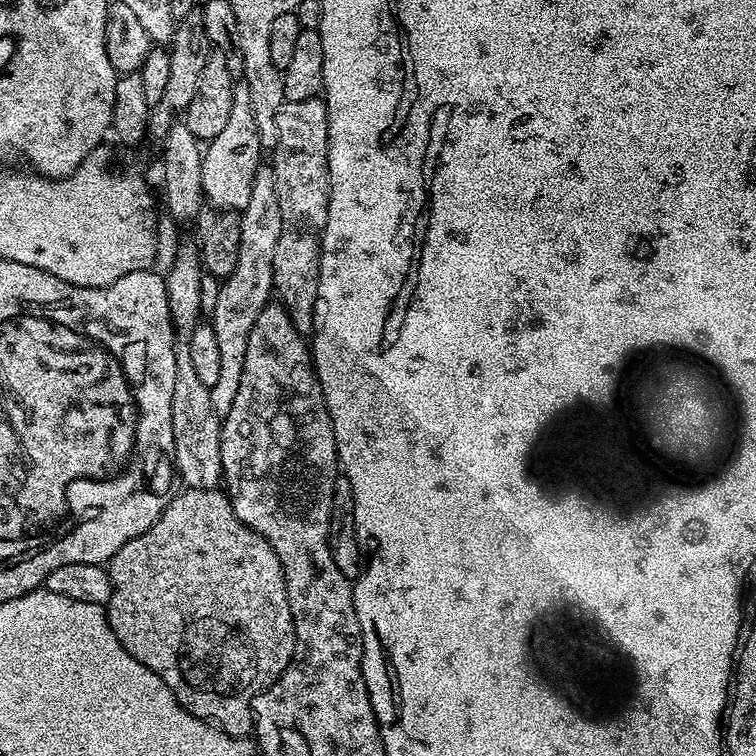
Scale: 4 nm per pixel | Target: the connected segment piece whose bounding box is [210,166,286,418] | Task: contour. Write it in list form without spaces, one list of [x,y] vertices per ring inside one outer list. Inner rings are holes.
[[[261,166],[253,180],[252,197],[240,216],[240,249],[238,266],[230,275],[223,277],[220,289],[216,292],[216,301],[212,304],[210,323],[214,338],[218,338],[218,350],[222,361],[218,382],[210,389],[212,405],[217,416],[230,414],[234,398],[238,398],[238,386],[242,382],[242,366],[246,362],[246,342],[250,342],[250,330],[258,322],[265,304],[273,299],[274,289],[274,246],[286,230],[286,217],[280,210],[276,197],[276,179],[271,167]]]

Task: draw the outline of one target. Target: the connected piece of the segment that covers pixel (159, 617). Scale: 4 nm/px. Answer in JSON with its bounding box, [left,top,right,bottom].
[106,488,296,737]

